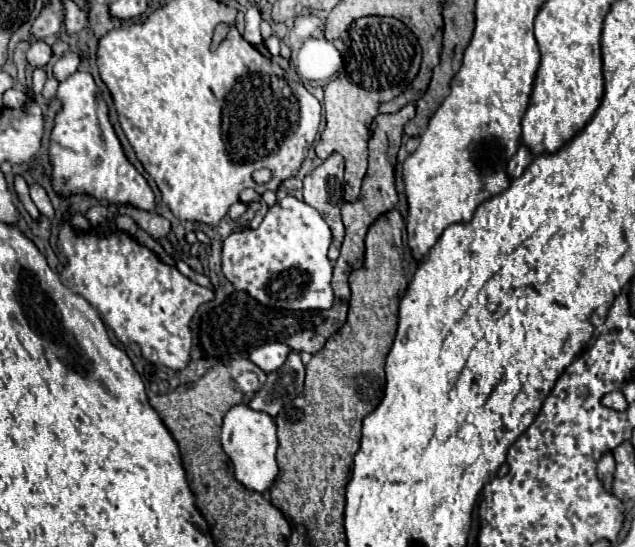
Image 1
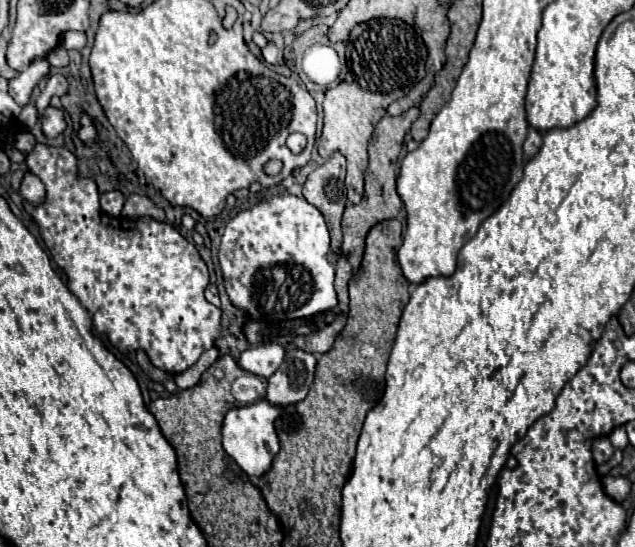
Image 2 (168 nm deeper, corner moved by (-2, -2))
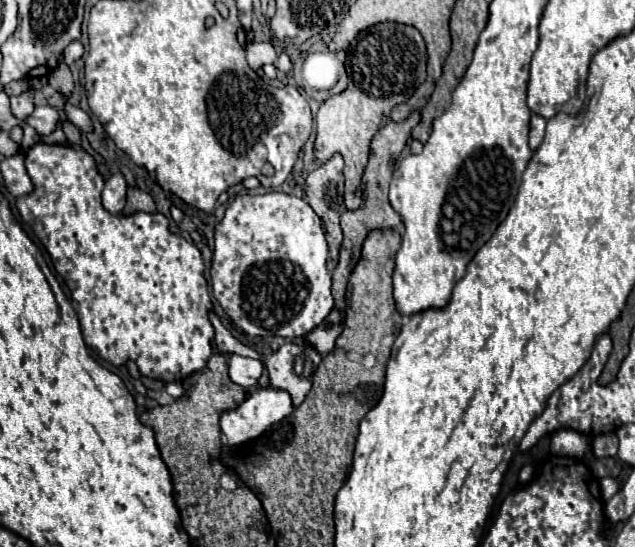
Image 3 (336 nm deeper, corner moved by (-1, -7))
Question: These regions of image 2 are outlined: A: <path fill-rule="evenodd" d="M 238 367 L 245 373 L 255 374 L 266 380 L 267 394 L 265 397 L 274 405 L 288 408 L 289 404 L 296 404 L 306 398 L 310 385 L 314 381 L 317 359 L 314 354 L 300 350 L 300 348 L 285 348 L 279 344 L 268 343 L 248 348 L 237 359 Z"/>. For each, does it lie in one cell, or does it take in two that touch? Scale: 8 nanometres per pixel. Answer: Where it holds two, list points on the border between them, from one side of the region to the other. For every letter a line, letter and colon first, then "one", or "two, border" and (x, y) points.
A: two, border (286, 348), (281, 364), (265, 379)

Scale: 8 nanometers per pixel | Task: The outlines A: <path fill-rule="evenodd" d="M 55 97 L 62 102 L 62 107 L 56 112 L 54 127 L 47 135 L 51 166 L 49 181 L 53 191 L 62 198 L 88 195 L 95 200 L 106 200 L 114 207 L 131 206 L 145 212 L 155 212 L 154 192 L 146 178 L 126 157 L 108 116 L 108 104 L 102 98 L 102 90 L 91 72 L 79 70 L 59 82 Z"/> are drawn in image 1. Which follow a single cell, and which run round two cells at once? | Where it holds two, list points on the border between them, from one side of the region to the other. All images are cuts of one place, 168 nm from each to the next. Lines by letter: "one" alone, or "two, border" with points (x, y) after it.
A: one

